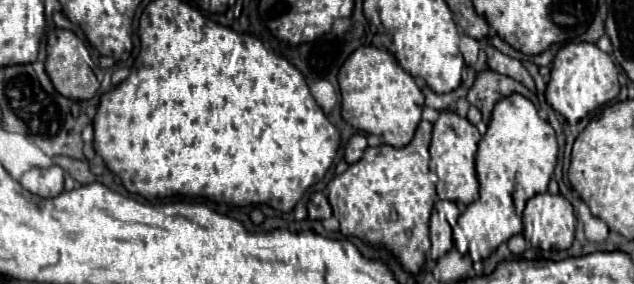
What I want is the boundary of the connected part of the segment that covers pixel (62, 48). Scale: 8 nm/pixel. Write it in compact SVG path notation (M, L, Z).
M60 28L52 30L48 36L46 54L48 54L46 72L60 94L72 100L86 100L96 94L96 90L100 88L100 82L90 65L86 64L86 61L92 61L92 58L83 41L74 32L60 30Z

